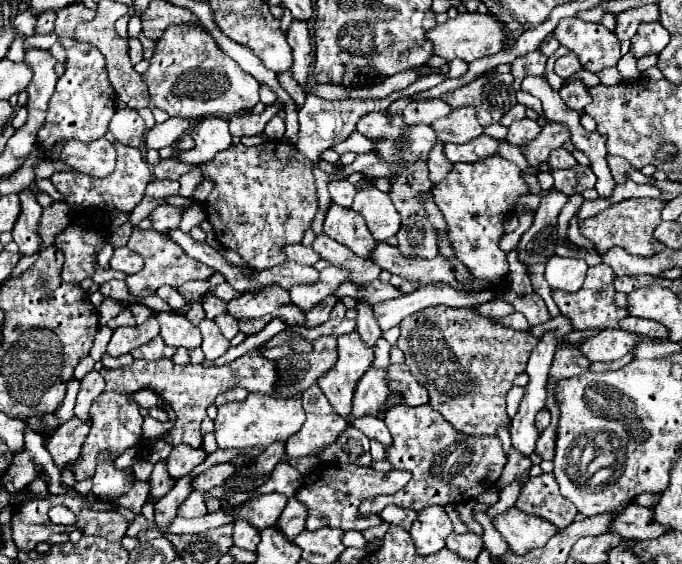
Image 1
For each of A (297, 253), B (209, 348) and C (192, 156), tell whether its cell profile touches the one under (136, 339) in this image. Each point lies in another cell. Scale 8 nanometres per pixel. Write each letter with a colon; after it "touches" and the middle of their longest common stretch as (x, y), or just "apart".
A: apart
B: apart
C: apart

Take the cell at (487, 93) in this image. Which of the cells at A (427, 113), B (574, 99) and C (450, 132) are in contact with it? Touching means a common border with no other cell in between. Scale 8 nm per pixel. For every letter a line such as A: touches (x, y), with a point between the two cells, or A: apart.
A: touches (446, 102)
B: apart
C: touches (475, 113)

